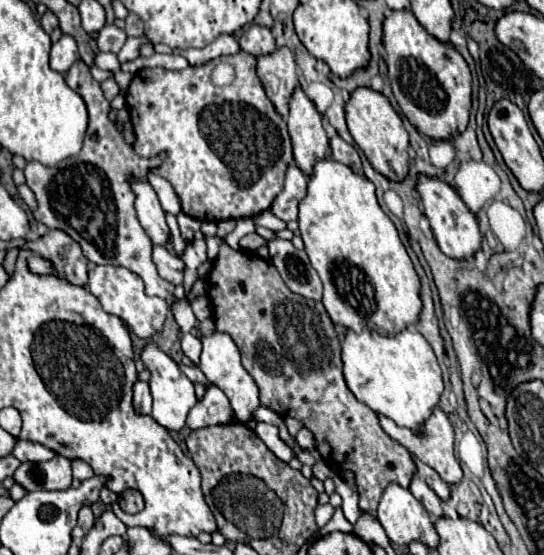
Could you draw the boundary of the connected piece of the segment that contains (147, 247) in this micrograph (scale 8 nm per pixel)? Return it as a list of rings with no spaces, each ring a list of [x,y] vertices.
[[[80,59],[70,67],[70,71],[66,73],[66,83],[70,89],[74,89],[86,103],[88,107],[88,115],[90,115],[90,123],[88,123],[88,131],[86,131],[86,139],[84,139],[84,147],[76,157],[68,157],[64,161],[60,161],[56,167],[46,167],[38,161],[30,161],[24,169],[26,175],[26,183],[28,187],[34,191],[36,201],[38,201],[38,209],[34,211],[36,221],[44,223],[48,229],[62,229],[66,231],[72,239],[76,239],[84,251],[84,255],[98,263],[98,265],[122,265],[134,273],[138,273],[144,283],[146,283],[146,293],[152,297],[162,297],[168,307],[172,307],[178,299],[174,297],[174,285],[164,281],[158,271],[156,265],[152,263],[152,241],[148,239],[146,231],[142,229],[138,217],[136,217],[136,209],[134,209],[134,195],[126,183],[126,175],[134,175],[136,179],[144,179],[146,181],[146,173],[152,171],[152,167],[160,167],[160,155],[156,155],[156,159],[144,159],[140,155],[134,153],[132,147],[128,147],[124,143],[124,139],[120,137],[120,133],[116,131],[114,123],[108,119],[108,111],[110,111],[110,101],[106,101],[104,91],[100,87],[100,83],[90,75],[90,69],[86,63],[82,63]]]

